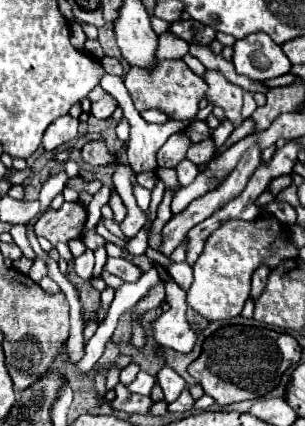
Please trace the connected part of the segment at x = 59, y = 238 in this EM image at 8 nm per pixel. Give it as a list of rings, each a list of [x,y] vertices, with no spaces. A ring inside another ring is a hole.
[[[64,202],[60,210],[48,208],[46,212],[42,212],[34,224],[34,230],[38,236],[50,240],[52,246],[56,246],[58,242],[68,244],[70,240],[80,238],[86,218],[88,212],[80,202]]]

